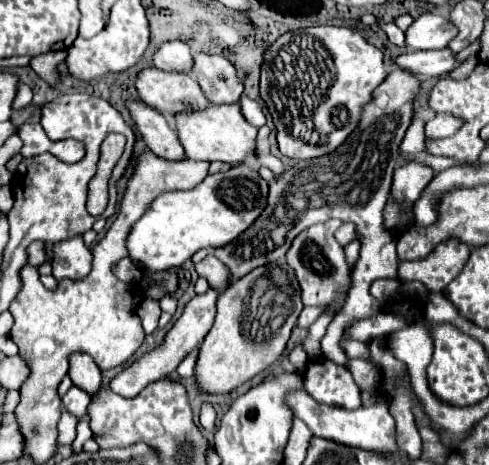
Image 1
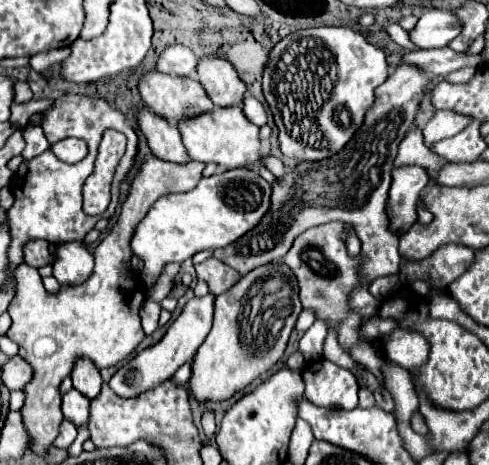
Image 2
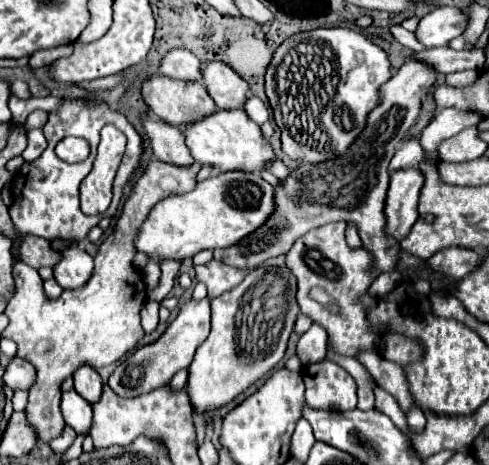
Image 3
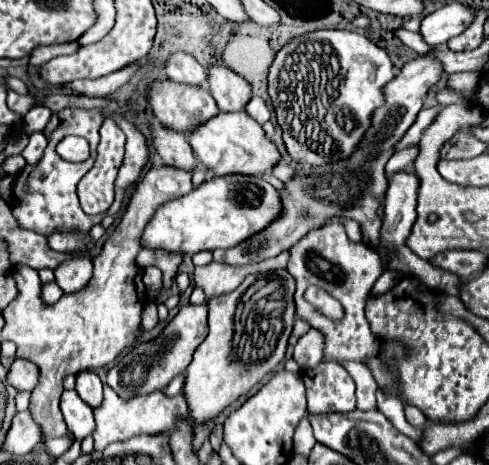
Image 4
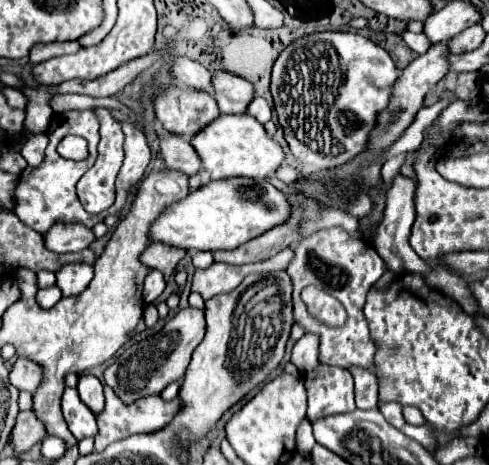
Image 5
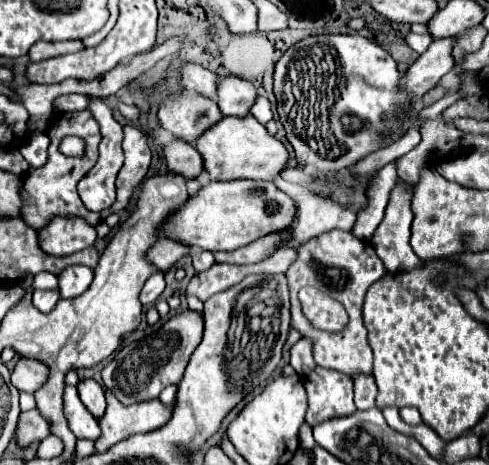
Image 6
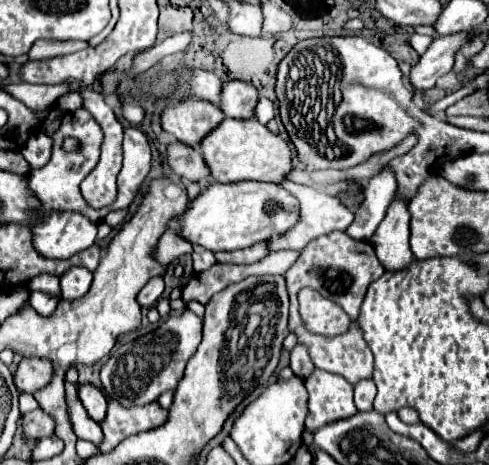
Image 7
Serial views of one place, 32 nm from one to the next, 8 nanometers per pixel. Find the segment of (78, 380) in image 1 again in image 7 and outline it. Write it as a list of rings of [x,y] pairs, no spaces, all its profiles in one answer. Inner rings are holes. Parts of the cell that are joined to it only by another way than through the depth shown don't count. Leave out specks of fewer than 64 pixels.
[[[80,384],[78,386],[78,396],[84,404],[84,408],[88,410],[90,418],[94,418],[96,422],[104,420],[104,412],[106,412],[106,398],[102,394],[102,390],[94,384]]]

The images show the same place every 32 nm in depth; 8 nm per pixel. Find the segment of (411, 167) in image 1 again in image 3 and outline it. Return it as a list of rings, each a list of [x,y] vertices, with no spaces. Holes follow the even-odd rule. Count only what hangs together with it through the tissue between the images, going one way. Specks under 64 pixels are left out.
[[[402,168],[392,172],[388,198],[386,198],[386,232],[396,240],[402,240],[412,224],[418,220],[418,198],[424,186],[424,174],[420,168]]]

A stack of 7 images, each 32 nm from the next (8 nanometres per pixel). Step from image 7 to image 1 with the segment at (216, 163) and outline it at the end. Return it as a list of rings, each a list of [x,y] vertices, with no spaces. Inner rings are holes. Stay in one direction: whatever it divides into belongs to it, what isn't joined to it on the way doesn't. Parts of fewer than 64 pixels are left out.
[[[210,104],[204,110],[184,110],[174,116],[174,122],[178,140],[184,146],[186,156],[192,160],[222,160],[234,166],[238,162],[244,162],[246,156],[254,154],[258,130],[244,120],[238,104]]]

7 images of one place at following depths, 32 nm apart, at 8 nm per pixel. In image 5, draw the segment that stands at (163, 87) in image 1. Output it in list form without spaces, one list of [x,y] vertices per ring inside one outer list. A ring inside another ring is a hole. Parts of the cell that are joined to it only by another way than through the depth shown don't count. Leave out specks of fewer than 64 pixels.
[[[166,86],[154,98],[154,112],[164,130],[192,138],[204,124],[220,116],[216,100],[188,86]]]

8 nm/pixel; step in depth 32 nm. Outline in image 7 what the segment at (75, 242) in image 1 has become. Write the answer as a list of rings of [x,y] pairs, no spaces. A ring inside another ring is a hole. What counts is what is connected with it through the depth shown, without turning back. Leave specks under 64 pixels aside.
[[[74,266],[60,276],[60,290],[64,300],[76,300],[88,292],[92,284],[92,272],[82,266]]]

